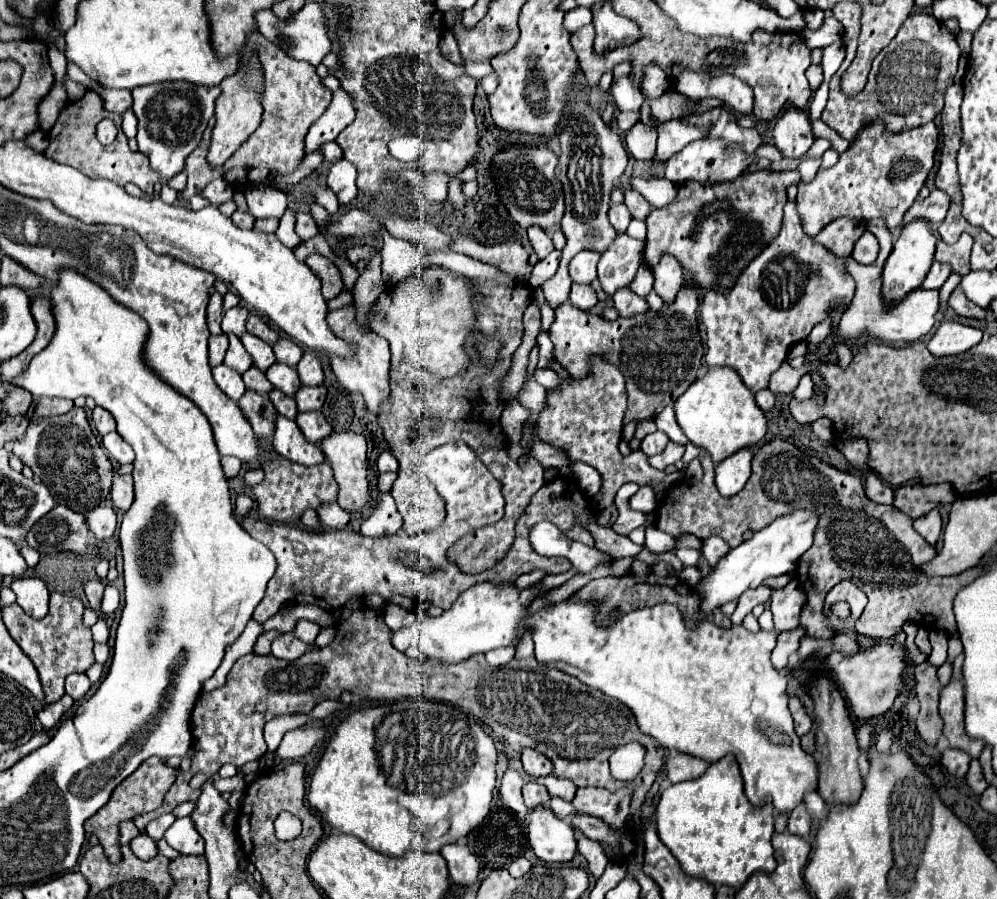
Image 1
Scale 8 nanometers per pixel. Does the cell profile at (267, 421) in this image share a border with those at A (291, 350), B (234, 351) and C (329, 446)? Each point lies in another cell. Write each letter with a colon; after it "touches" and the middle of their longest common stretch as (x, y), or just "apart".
A: apart
B: apart
C: apart

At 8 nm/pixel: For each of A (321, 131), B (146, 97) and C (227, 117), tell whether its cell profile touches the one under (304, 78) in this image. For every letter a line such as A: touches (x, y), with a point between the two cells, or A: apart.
A: touches (314, 121)
B: touches (190, 155)
C: touches (261, 113)

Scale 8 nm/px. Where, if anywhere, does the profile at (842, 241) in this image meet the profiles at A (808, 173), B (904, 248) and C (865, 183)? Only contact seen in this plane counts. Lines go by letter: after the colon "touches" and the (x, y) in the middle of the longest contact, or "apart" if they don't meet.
A: apart
B: apart
C: touches (840, 217)

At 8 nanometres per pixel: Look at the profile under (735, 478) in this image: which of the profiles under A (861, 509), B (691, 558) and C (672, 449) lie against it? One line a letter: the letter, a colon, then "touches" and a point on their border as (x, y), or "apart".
A: touches (743, 486)
B: apart
C: apart

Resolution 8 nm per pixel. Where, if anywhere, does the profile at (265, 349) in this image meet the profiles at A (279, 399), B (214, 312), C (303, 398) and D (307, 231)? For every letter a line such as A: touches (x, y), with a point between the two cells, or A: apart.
A: apart
B: apart
C: apart
D: apart

